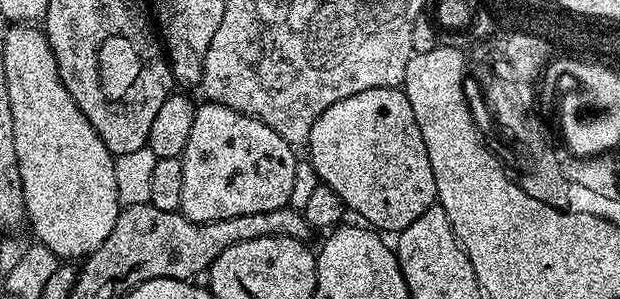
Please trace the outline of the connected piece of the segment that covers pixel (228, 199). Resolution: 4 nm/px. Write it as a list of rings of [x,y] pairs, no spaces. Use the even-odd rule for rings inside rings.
[[[202,101],[195,112],[195,124],[191,124],[191,136],[187,136],[187,148],[181,153],[183,164],[183,200],[180,213],[190,223],[231,220],[235,216],[248,216],[250,212],[271,212],[271,208],[290,205],[289,197],[297,186],[297,158],[290,146],[275,128],[267,128],[263,120],[247,116],[238,110],[227,108],[218,102]]]

